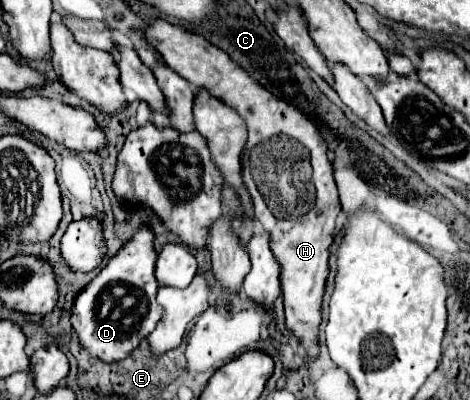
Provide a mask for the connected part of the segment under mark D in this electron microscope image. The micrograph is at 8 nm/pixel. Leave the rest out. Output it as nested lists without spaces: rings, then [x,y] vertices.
[[[144,223],[76,297],[70,321],[82,347],[86,347],[94,357],[108,363],[120,361],[154,331],[162,315],[162,309],[156,303],[156,291],[160,287],[154,275],[156,257],[154,233]]]

